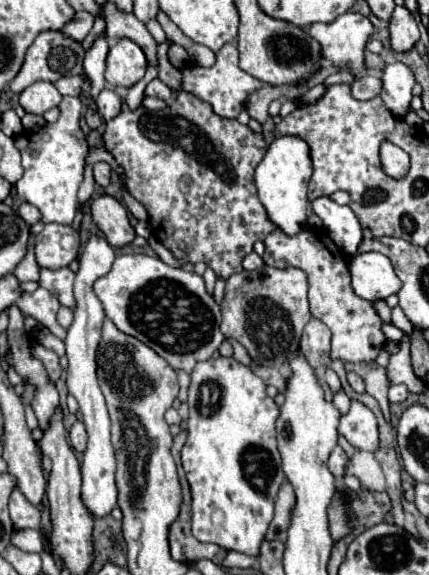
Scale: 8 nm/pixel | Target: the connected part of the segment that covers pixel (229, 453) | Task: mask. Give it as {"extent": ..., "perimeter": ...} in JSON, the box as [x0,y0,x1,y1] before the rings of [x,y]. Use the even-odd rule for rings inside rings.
{"extent":[181,359,285,557],"perimeter":[[[207,359],[195,365],[189,385],[189,419],[187,443],[181,449],[183,469],[191,487],[191,533],[203,543],[215,543],[223,549],[259,557],[259,547],[265,541],[267,527],[273,519],[277,497],[277,467],[279,487],[285,481],[281,457],[275,441],[275,421],[279,419],[279,405],[267,395],[267,385],[243,363],[235,359]]]}

